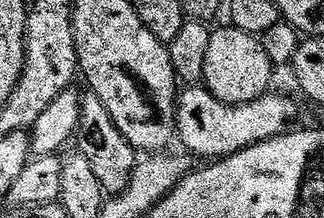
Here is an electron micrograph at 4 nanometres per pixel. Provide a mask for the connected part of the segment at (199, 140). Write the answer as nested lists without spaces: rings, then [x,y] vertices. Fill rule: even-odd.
[[[185,87],[178,92],[173,114],[175,137],[186,154],[194,158],[230,157],[252,145],[292,133],[302,124],[301,109],[289,97],[270,91],[251,103],[223,103],[204,87]],[[198,88],[198,89],[197,89]]]

